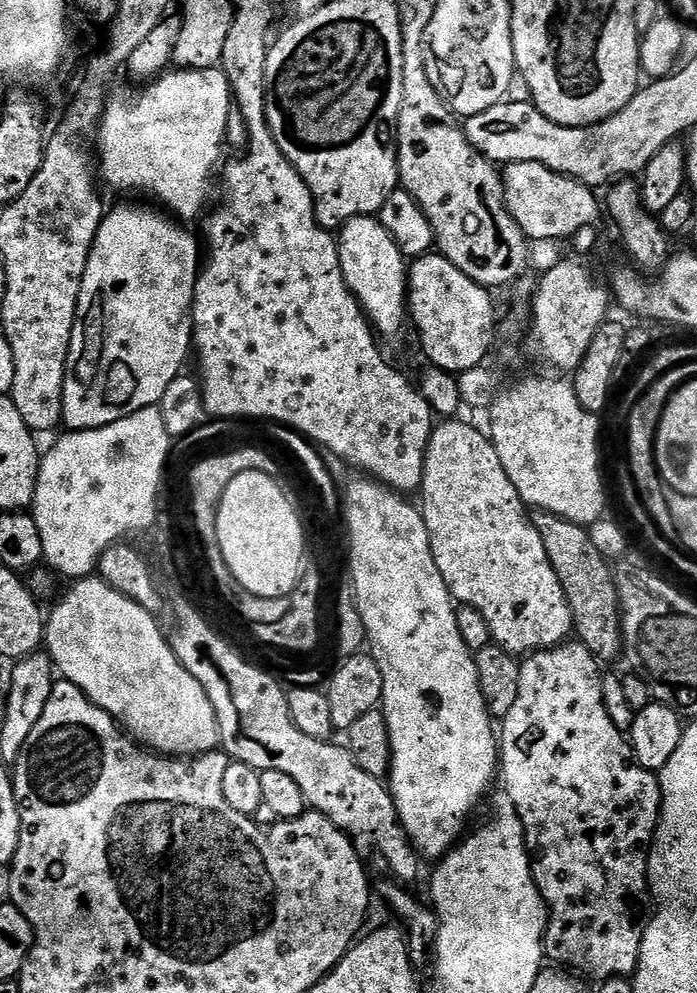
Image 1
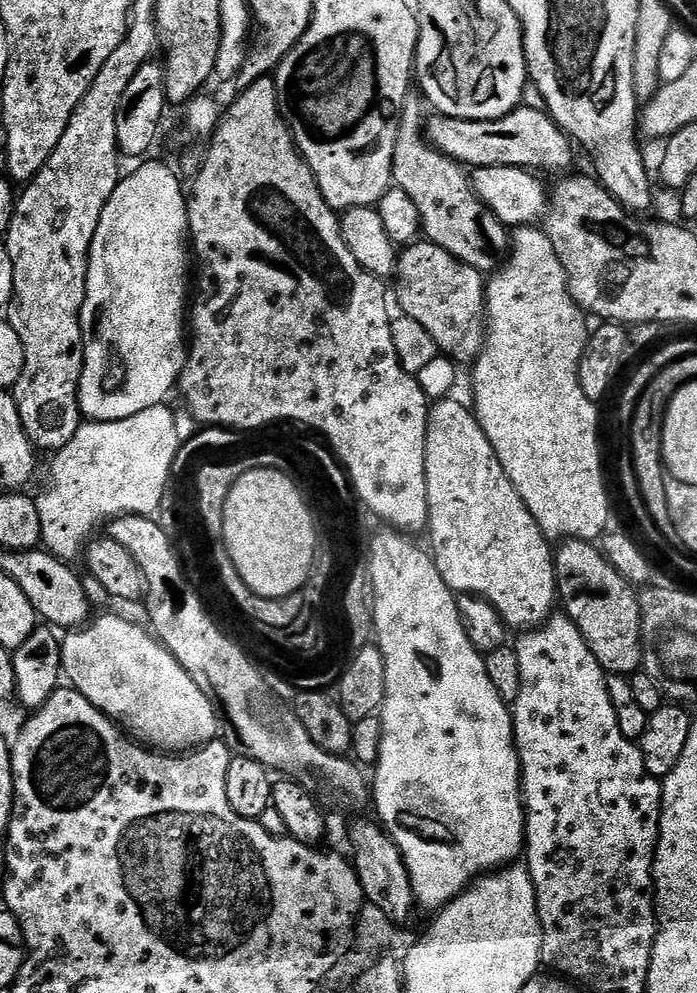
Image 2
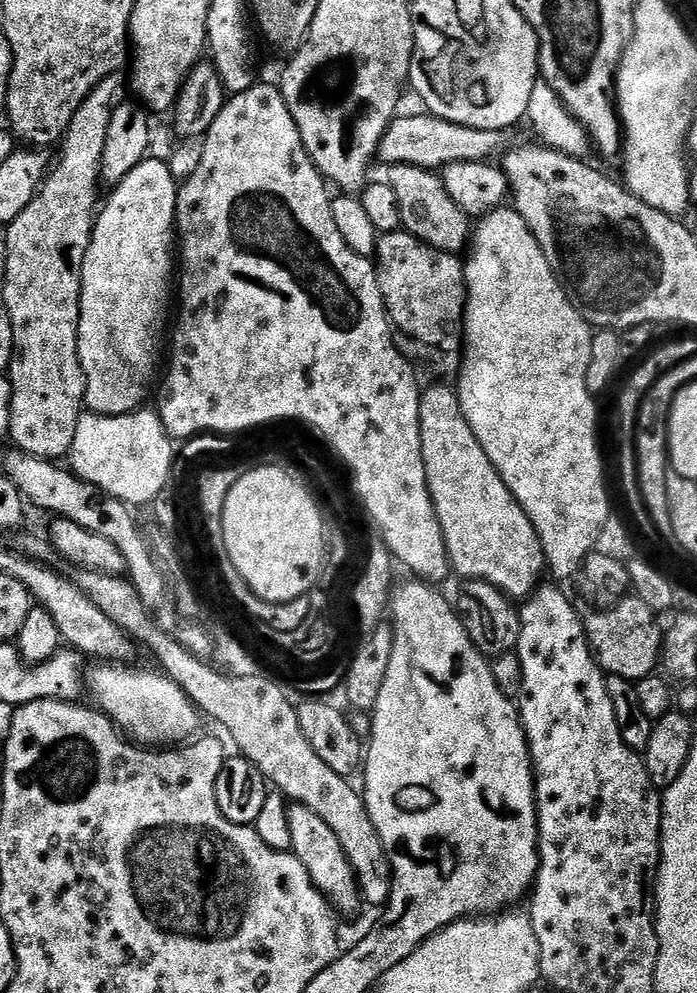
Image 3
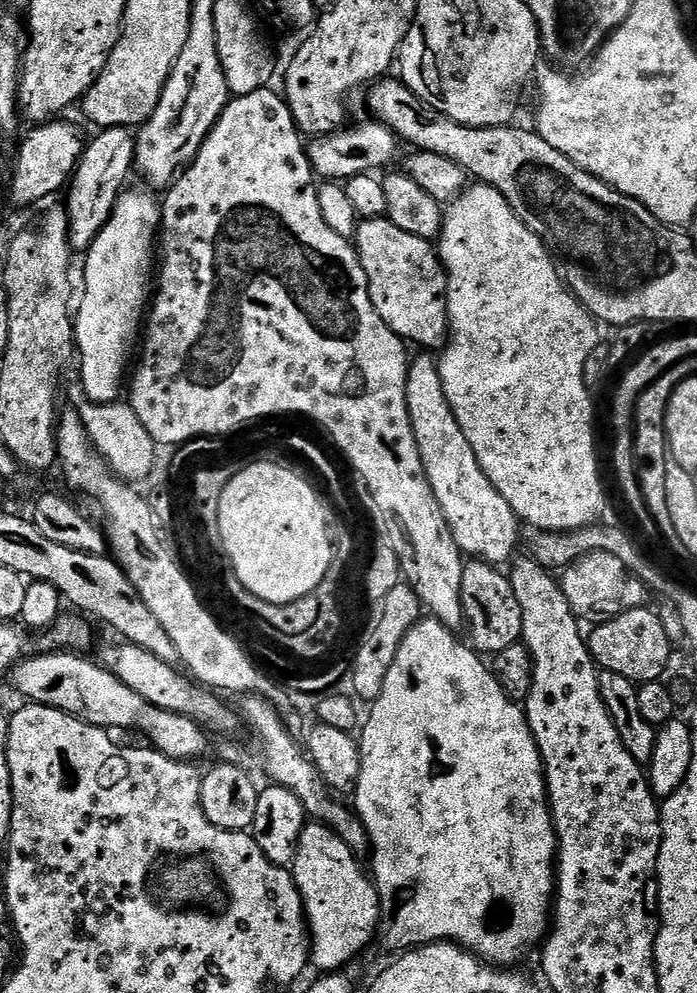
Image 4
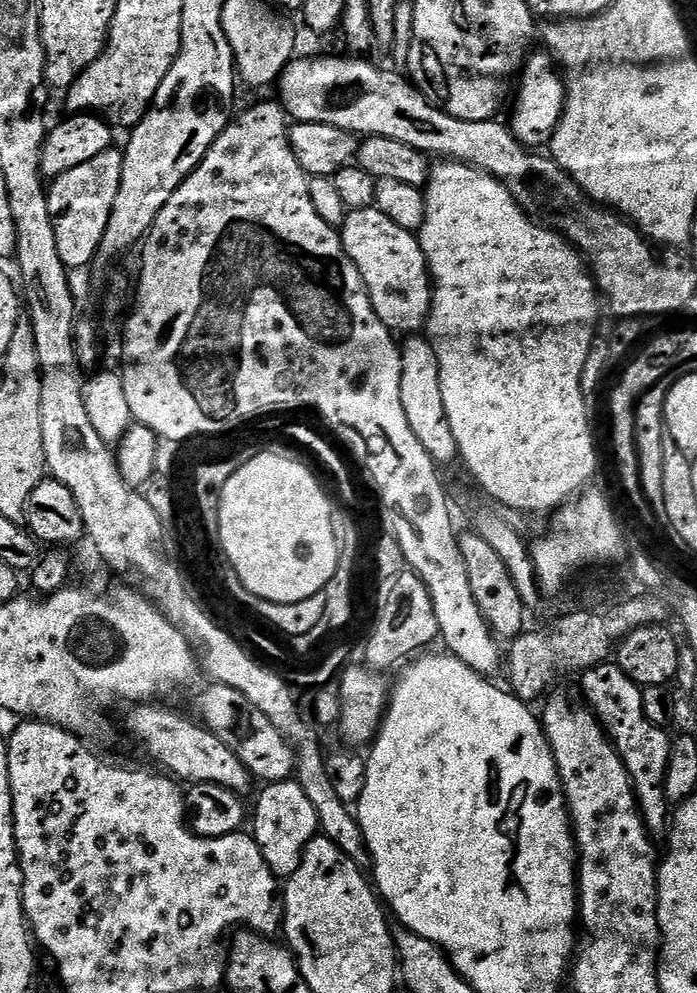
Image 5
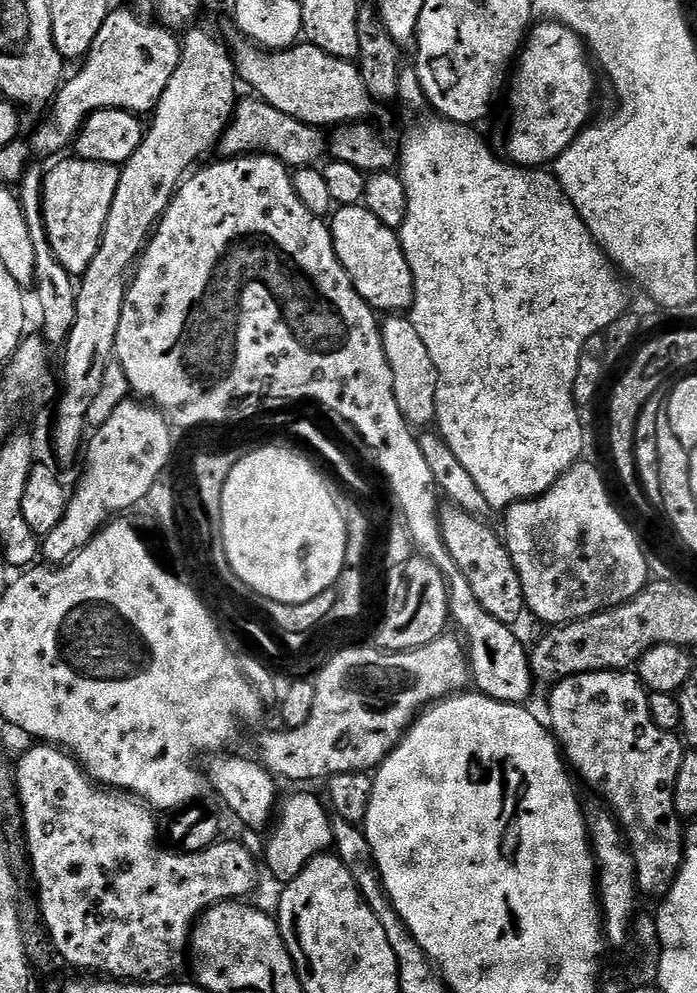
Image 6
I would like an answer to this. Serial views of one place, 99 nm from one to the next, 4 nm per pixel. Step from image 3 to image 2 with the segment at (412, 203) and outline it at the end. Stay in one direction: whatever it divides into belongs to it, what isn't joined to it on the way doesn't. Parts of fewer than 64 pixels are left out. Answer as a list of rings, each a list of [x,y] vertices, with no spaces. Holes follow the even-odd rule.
[[[405,100],[404,109],[400,111],[400,133],[392,159],[392,183],[395,187],[406,190],[406,195],[414,201],[427,243],[442,246],[442,250],[446,250],[475,272],[495,273],[510,252],[509,229],[480,201],[478,194],[472,189],[465,165],[442,154],[429,142],[426,135],[425,105],[417,100]]]

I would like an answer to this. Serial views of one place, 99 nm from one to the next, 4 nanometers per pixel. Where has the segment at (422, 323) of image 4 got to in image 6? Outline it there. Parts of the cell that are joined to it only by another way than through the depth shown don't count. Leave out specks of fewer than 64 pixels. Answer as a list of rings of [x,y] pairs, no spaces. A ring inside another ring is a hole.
[[[363,203],[337,207],[330,216],[338,262],[350,274],[354,290],[380,314],[404,314],[412,307],[412,275],[395,228],[387,228]]]

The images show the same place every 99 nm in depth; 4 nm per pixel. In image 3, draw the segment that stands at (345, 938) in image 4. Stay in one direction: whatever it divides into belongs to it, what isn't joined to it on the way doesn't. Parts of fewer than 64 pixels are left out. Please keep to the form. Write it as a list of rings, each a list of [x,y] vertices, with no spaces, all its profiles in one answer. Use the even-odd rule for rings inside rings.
[[[289,803],[291,851],[306,866],[306,874],[314,882],[314,886],[328,899],[337,913],[356,912],[362,908],[360,888],[356,884],[356,875],[350,866],[350,858],[346,858],[346,850],[342,850],[342,842],[338,842],[338,834],[310,810],[310,806]]]

